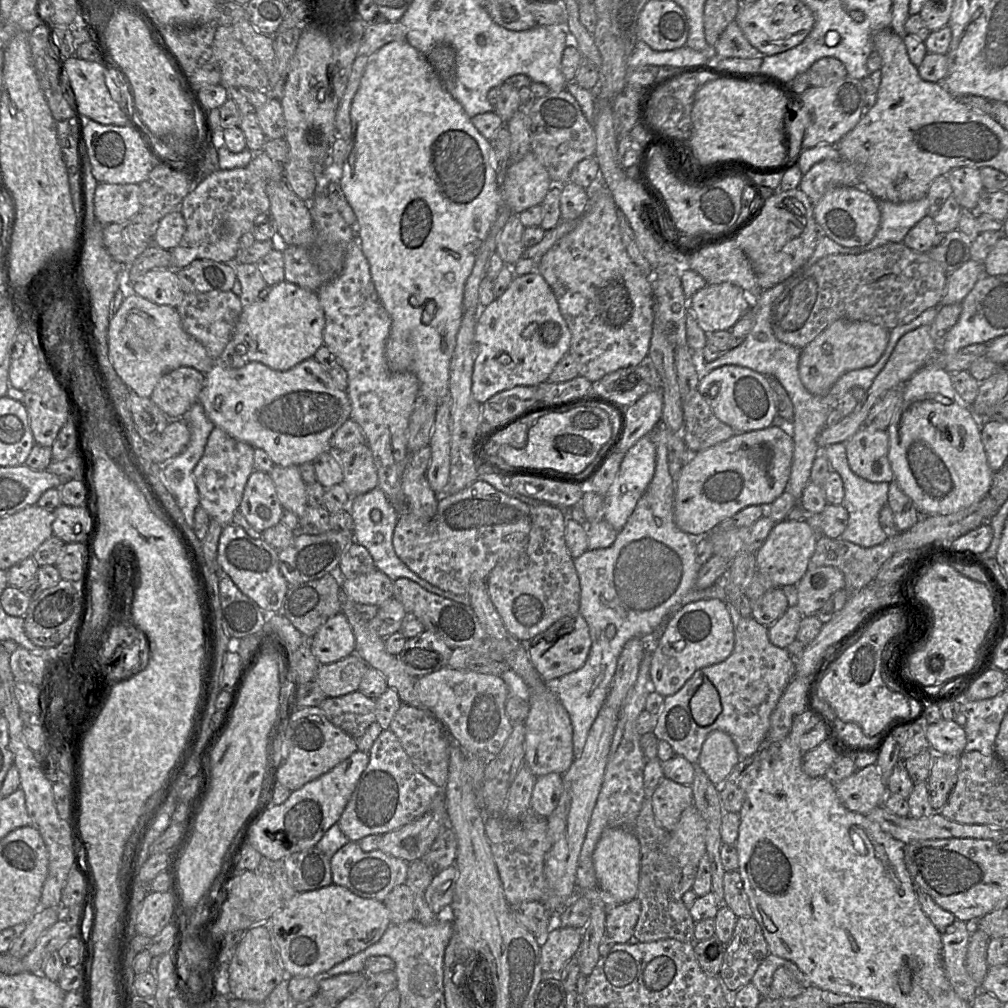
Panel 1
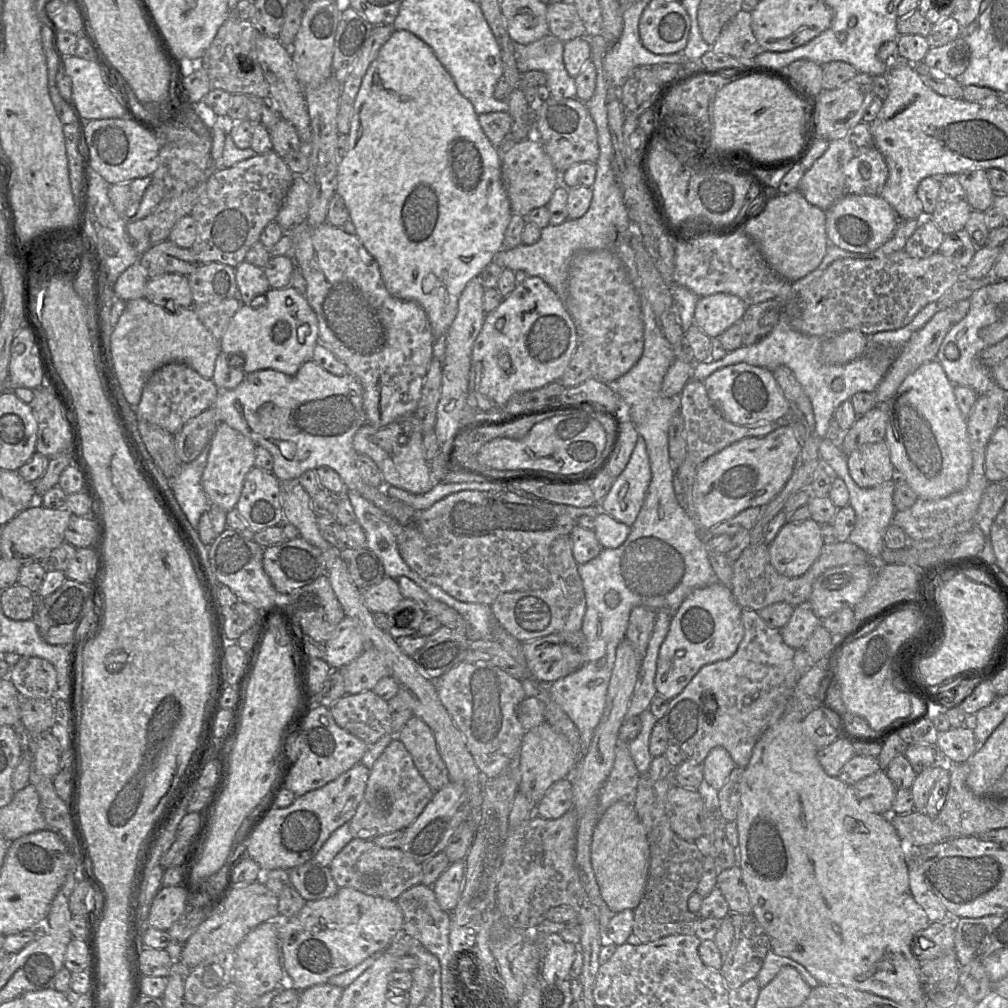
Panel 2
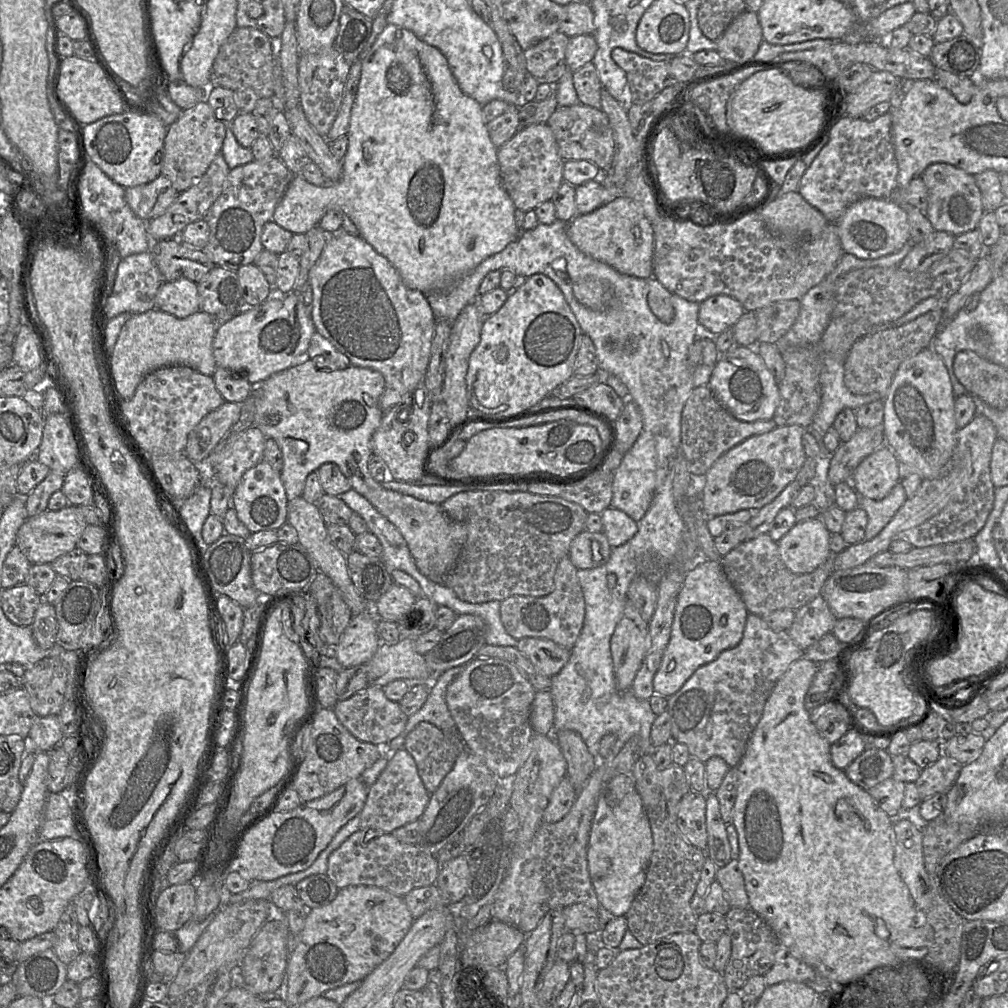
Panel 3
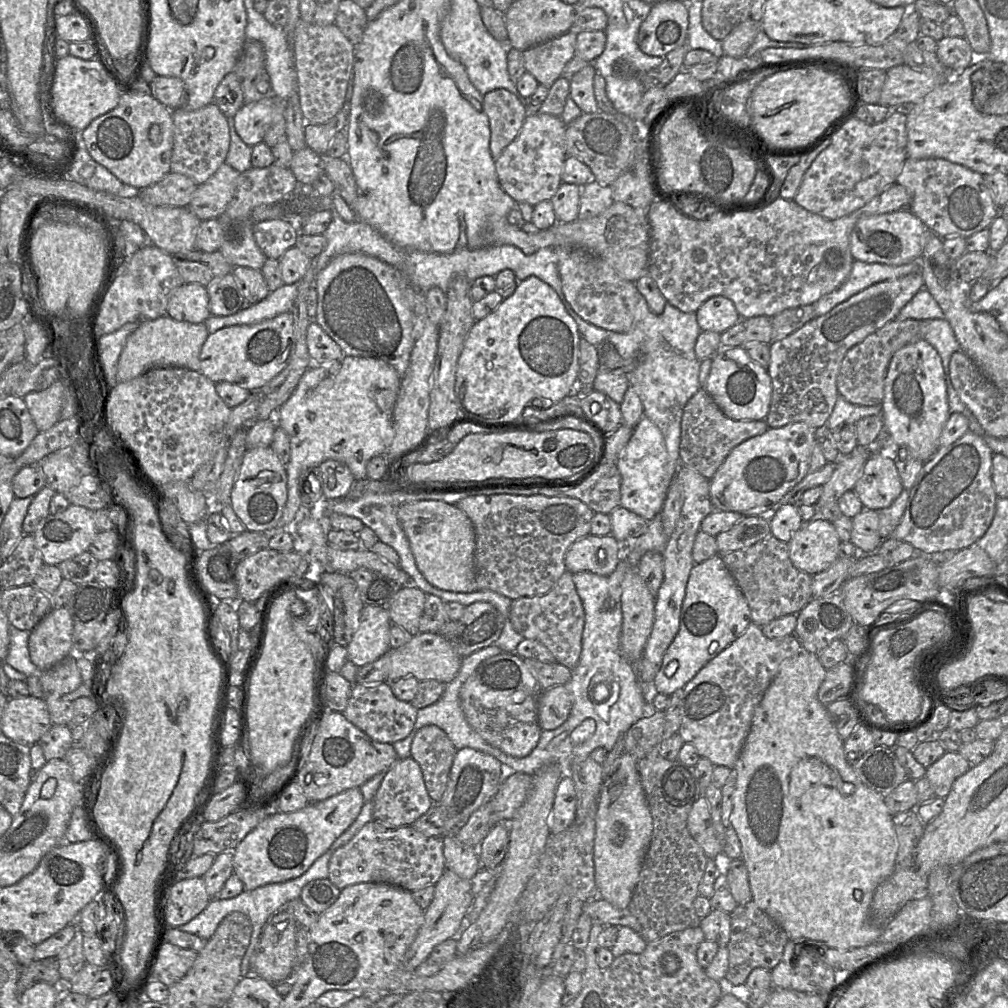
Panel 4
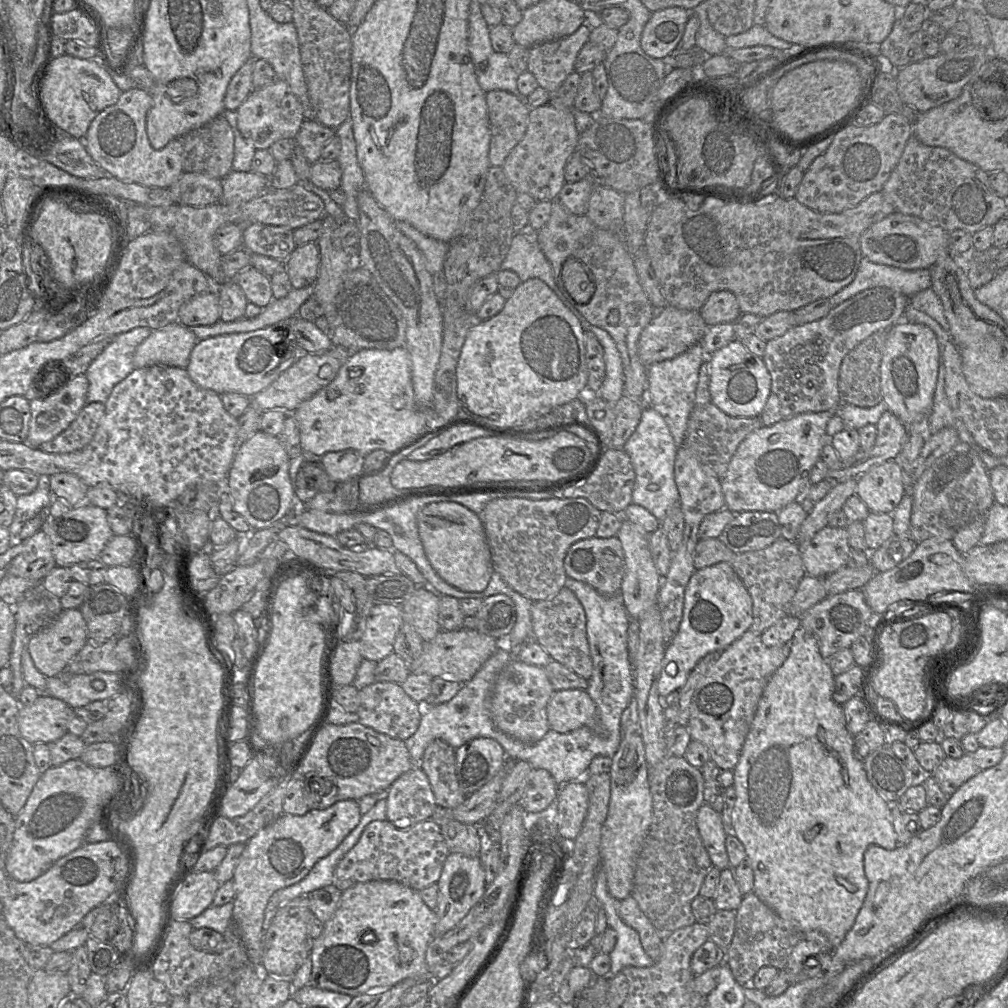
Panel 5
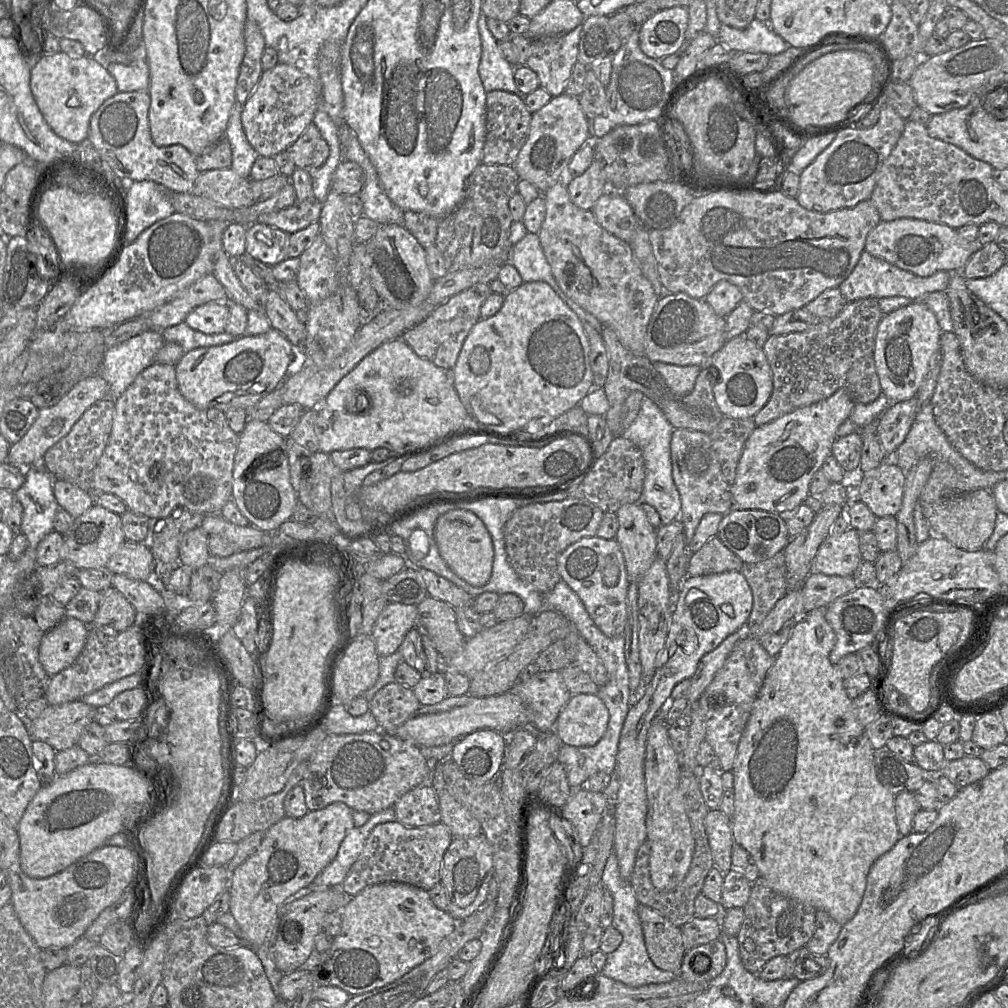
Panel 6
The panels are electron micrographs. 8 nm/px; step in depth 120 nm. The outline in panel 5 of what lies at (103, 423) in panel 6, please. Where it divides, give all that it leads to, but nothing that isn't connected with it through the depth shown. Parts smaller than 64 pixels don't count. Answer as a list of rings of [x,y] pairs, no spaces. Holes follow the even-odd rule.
[[[105,403],[85,404],[75,420],[58,436],[38,448],[46,453],[70,453],[88,445],[105,414]]]

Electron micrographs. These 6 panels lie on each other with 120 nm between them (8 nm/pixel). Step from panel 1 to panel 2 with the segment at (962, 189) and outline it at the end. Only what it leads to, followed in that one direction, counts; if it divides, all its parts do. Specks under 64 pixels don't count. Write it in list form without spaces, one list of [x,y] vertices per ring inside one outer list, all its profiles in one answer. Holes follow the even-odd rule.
[[[987,170],[961,173],[957,178],[973,210],[985,212],[992,207],[996,193],[990,186]]]

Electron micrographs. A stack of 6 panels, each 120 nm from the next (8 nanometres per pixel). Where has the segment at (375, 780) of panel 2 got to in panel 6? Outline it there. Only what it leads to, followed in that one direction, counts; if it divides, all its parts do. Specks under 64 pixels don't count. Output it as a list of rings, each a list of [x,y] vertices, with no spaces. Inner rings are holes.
[[[420,785],[405,793],[393,806],[397,821],[408,828],[441,822],[441,810],[434,788]]]

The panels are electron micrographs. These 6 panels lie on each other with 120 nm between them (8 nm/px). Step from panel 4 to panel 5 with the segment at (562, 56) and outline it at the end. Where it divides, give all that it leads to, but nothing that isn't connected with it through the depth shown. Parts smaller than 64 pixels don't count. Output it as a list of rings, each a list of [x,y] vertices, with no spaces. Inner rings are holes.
[[[582,24],[573,34],[549,42],[544,42],[529,48],[527,70],[534,75],[538,85],[548,92],[556,91],[564,80],[574,72],[577,55],[584,44],[589,41],[591,27]]]

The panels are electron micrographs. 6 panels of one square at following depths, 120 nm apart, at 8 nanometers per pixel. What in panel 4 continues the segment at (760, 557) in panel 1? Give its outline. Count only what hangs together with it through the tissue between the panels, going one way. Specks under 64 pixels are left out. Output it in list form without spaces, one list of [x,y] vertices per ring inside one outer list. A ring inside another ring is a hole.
[[[816,516],[803,521],[788,542],[793,565],[809,575],[828,569],[838,558],[841,541],[833,523]]]

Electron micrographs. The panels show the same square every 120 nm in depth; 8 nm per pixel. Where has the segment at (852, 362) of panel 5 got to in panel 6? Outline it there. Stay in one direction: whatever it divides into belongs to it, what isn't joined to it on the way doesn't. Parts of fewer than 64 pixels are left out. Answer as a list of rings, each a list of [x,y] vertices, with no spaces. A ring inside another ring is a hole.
[[[874,354],[855,361],[847,373],[846,389],[855,403],[869,404],[881,394]]]

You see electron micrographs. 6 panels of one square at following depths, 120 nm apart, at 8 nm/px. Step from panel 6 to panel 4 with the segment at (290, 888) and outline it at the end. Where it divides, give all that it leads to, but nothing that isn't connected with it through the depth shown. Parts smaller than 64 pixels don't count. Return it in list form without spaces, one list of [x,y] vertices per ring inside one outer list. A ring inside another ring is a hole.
[[[351,788],[305,808],[291,812],[275,812],[261,821],[233,851],[233,872],[243,882],[244,890],[253,890],[271,883],[285,882],[304,874],[357,819],[365,800],[361,789]]]

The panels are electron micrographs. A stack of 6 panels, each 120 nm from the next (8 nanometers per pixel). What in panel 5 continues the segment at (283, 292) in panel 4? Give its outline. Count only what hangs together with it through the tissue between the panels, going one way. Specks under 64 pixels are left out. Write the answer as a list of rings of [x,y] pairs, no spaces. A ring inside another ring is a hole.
[[[309,285],[304,288],[295,289],[283,298],[272,299],[271,302],[254,318],[242,317],[232,322],[223,322],[218,320],[212,325],[187,327],[192,331],[198,340],[207,339],[210,337],[251,332],[265,328],[267,326],[284,321],[292,316],[296,316],[300,306],[312,296],[314,285]]]

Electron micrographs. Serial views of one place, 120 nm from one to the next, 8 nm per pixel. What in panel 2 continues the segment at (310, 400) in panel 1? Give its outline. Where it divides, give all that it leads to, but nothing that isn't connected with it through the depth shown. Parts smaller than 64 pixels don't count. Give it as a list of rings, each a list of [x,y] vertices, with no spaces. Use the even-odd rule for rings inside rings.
[[[313,360],[302,364],[295,375],[264,369],[245,374],[243,381],[232,390],[219,390],[213,406],[231,428],[239,431],[252,440],[256,446],[264,447],[273,457],[272,473],[279,481],[298,479],[305,471],[328,466],[341,477],[345,489],[355,491],[387,515],[395,519],[400,525],[407,525],[416,513],[410,505],[390,497],[384,487],[367,484],[361,477],[356,466],[357,452],[353,447],[356,432],[366,422],[363,407],[363,388],[360,382],[350,373],[336,376]]]

